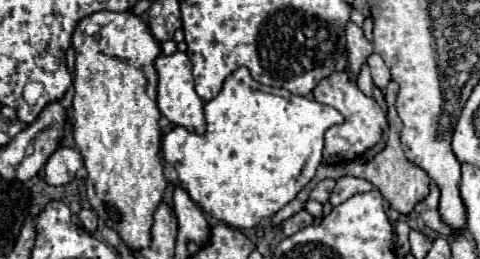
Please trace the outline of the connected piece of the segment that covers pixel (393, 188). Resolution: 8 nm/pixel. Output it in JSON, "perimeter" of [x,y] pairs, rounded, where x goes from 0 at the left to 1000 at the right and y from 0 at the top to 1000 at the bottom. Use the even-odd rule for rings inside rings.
{"perimeter":[[[815,313],[815,320],[806,328],[806,344],[802,344],[806,459],[810,459],[810,483],[815,483],[815,506],[810,506],[810,537],[806,537],[802,575],[798,575],[777,622],[769,622],[769,629],[727,622],[727,629],[719,629],[719,637],[669,637],[669,645],[660,653],[652,699],[644,699],[644,714],[635,714],[635,730],[627,730],[627,745],[623,745],[602,792],[594,792],[594,807],[585,807],[585,815],[569,838],[569,861],[585,861],[585,853],[602,846],[606,830],[615,830],[619,815],[627,815],[627,807],[635,799],[635,776],[644,768],[648,730],[652,730],[669,691],[677,691],[677,683],[706,691],[710,676],[748,676],[748,683],[773,699],[773,707],[794,737],[794,753],[810,776],[810,792],[815,792],[823,815],[831,815],[831,822],[856,822],[860,799],[894,753],[894,683],[890,683],[890,668],[885,668],[881,653],[865,645],[860,629],[852,629],[848,606],[844,606],[844,591],[840,591],[840,575],[835,575],[831,514],[835,514],[840,475],[835,475],[835,459],[831,459],[831,444],[827,444],[827,429],[823,429],[823,375],[827,375],[827,320]]]}

